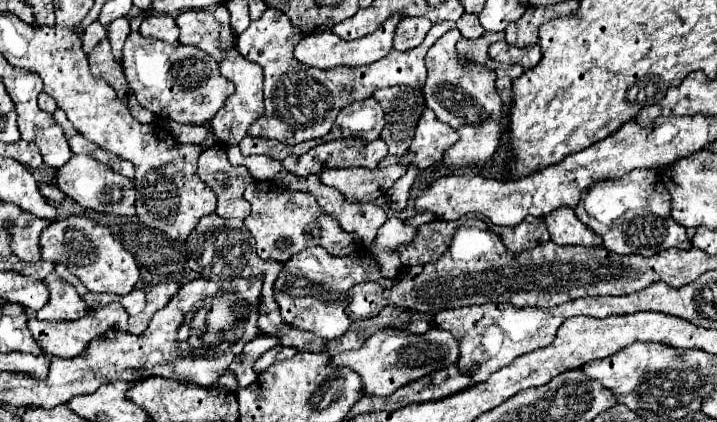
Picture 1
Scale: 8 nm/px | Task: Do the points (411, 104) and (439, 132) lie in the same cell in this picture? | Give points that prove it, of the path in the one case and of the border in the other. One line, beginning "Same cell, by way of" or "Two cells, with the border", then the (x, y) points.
Two cells, with the border (409, 151), (410, 144), (412, 143), (412, 140), (415, 136), (415, 131), (420, 116), (424, 113), (424, 110), (427, 107)

